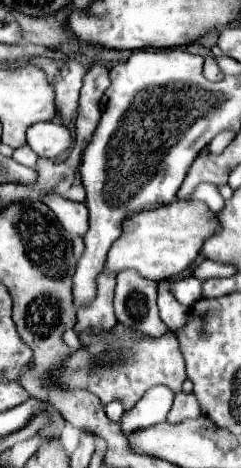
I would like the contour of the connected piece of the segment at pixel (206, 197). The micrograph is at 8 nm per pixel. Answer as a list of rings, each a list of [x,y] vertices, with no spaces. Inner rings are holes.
[[[198,185],[194,189],[194,195],[190,195],[188,201],[202,201],[202,203],[208,205],[208,209],[212,213],[216,213],[218,209],[222,209],[222,205],[224,205],[224,199],[220,197],[218,187],[214,187],[214,185],[202,185],[202,187]]]

